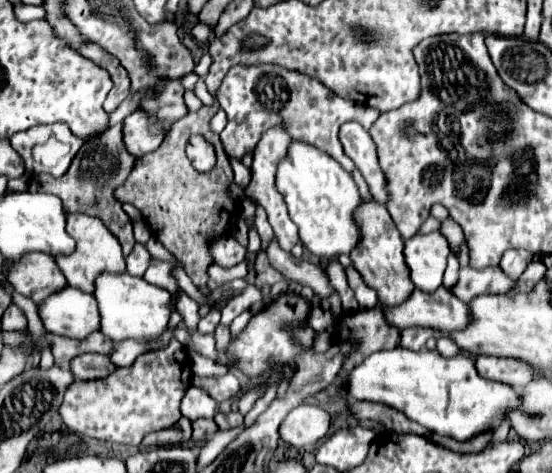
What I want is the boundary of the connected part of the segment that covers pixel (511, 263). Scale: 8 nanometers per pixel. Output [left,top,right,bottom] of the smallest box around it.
[500,250,532,280]

